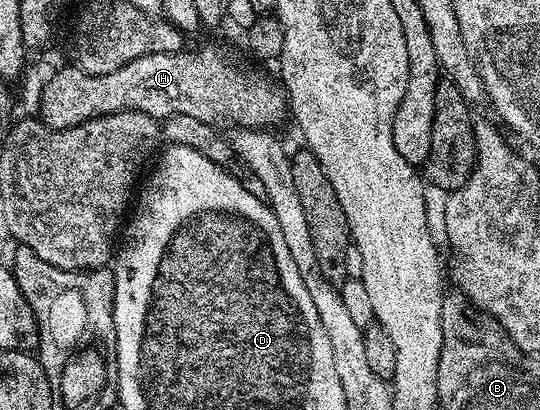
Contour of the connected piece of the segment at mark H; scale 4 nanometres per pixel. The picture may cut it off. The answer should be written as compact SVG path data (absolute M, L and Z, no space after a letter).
M204 46L201 50L181 49L171 54L151 54L138 60L130 60L130 64L122 64L122 68L114 68L109 74L88 74L78 65L65 65L65 70L56 70L52 79L46 84L40 101L39 121L44 122L52 130L74 128L91 118L101 118L103 114L113 114L123 110L140 110L151 118L163 120L181 114L182 116L198 116L198 120L221 124L233 122L233 127L249 130L268 130L276 128L289 113L290 107L285 91L275 81L268 78L255 78L247 74L240 66L232 63L232 58L224 50L216 46Z

